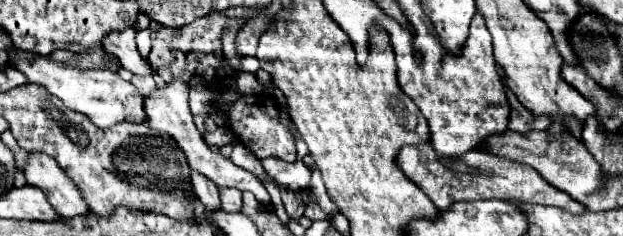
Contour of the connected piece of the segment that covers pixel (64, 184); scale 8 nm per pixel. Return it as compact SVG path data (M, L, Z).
M29 153L23 175L29 185L35 185L45 193L47 201L61 217L77 217L79 213L89 211L87 205L83 205L83 197L79 197L79 191L67 181L67 175L59 169L53 157L45 153Z

